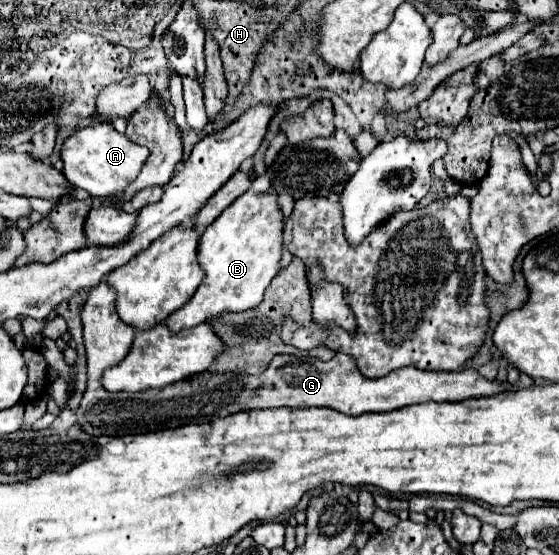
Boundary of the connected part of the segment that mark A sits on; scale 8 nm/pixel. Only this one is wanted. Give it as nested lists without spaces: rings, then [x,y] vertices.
[[[101,122],[97,126],[87,126],[77,130],[71,138],[65,140],[61,158],[65,162],[65,178],[75,186],[87,190],[93,198],[109,198],[121,196],[125,188],[137,178],[141,172],[149,150],[145,146],[133,144],[125,134],[119,134],[109,122]]]

